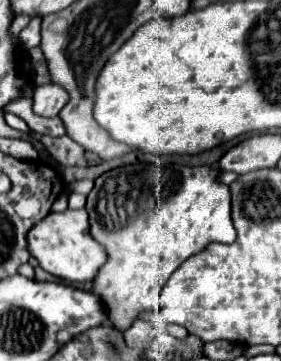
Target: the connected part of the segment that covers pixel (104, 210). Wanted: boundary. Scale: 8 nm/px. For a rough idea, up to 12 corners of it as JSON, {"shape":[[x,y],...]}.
{"shape":[[128,164],[86,212],[92,280],[128,330],[172,272],[232,244],[218,170]]}

